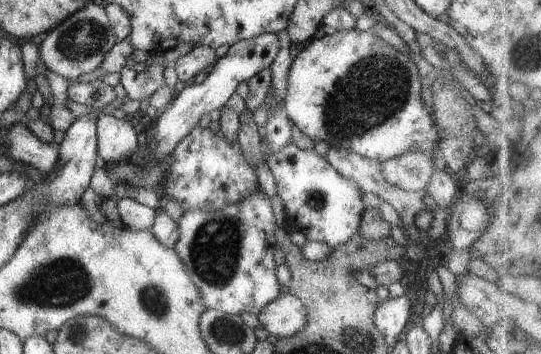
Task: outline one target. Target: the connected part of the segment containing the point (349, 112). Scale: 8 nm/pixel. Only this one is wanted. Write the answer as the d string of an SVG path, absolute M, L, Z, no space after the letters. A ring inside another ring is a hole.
M355 28L314 38L293 59L284 111L292 124L312 140L322 140L380 164L409 151L435 154L441 141L422 100L415 63L373 32Z

